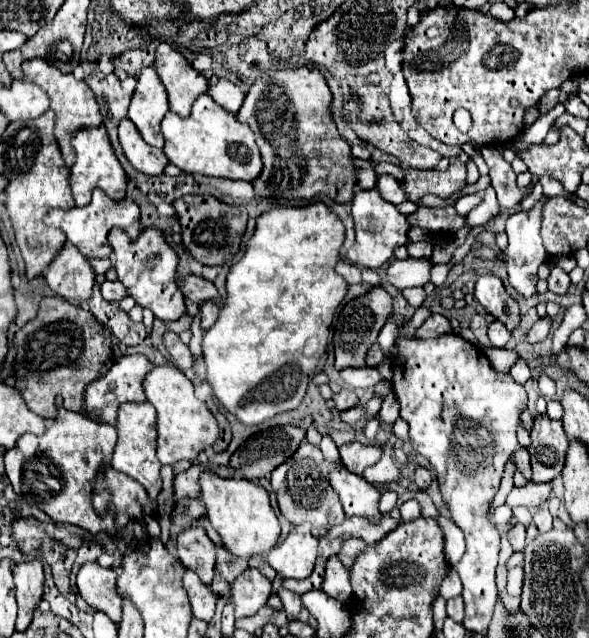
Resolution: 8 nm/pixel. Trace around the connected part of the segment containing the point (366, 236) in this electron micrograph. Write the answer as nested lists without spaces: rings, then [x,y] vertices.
[[[375,188],[373,190],[357,190],[351,204],[353,204],[353,220],[355,220],[357,236],[355,236],[355,244],[349,250],[347,258],[359,268],[377,270],[393,258],[395,248],[409,244],[407,216],[403,216],[397,210],[397,206],[393,206],[391,202],[383,202],[379,190],[375,190]]]

